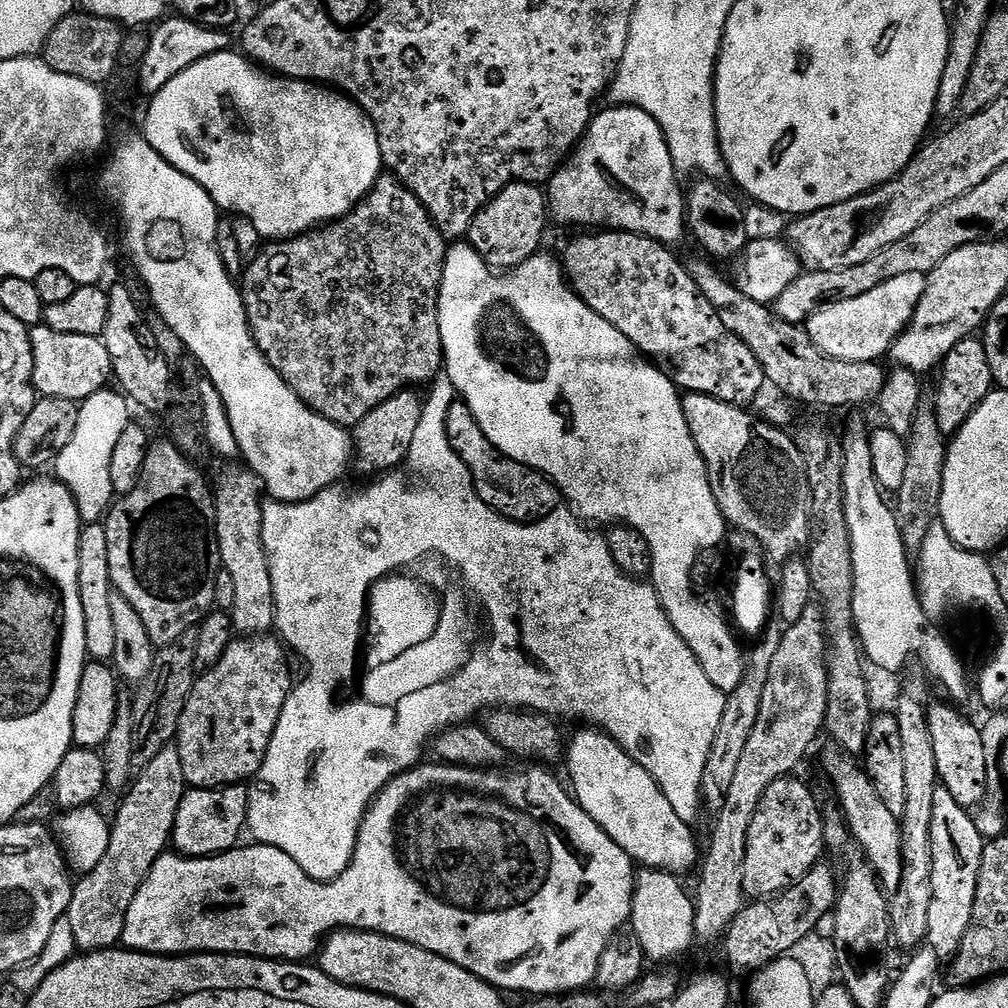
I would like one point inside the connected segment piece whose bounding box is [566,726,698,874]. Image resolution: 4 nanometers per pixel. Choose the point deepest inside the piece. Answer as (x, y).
(628, 805)

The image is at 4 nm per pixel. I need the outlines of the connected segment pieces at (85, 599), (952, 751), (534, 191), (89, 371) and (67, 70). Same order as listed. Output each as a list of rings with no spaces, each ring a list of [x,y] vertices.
[[[103,523],[84,524],[80,529],[78,542],[78,598],[82,598],[82,618],[86,618],[86,650],[96,662],[111,661],[114,654],[114,622],[110,611],[112,597],[112,579],[110,578],[110,542],[106,542],[106,530]]]
[[[933,703],[928,709],[930,738],[934,738],[934,758],[938,758],[940,784],[954,794],[954,802],[958,802],[958,806],[975,810],[990,796],[981,729],[976,724],[972,725],[959,712],[959,707],[945,703]]]
[[[511,184],[472,219],[466,240],[493,270],[507,270],[541,251],[547,224],[550,224],[550,209],[545,193],[534,184]]]
[[[43,326],[33,327],[30,335],[34,350],[32,384],[41,397],[66,398],[81,402],[109,387],[113,379],[112,363],[101,337],[58,334],[58,330]]]
[[[77,10],[62,18],[62,22],[50,30],[50,38],[46,38],[42,49],[42,58],[58,70],[58,74],[70,74],[70,78],[82,78],[82,82],[103,85],[104,80],[111,81],[115,77],[125,35],[125,29],[114,21]]]

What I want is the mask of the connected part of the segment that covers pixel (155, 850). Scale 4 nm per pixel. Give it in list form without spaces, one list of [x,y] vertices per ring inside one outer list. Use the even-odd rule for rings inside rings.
[[[175,746],[163,748],[156,757],[139,769],[130,787],[123,793],[124,801],[111,821],[110,846],[89,876],[75,881],[66,919],[74,930],[74,942],[81,953],[101,952],[115,948],[123,941],[126,910],[134,902],[134,894],[146,882],[154,862],[169,847],[174,818],[182,802],[186,785],[182,774],[182,758]]]

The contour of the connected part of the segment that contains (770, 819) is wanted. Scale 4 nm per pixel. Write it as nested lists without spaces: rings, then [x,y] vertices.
[[[784,776],[766,794],[762,794],[762,802],[758,806],[758,814],[754,814],[754,822],[750,822],[750,834],[746,838],[746,874],[744,875],[744,895],[748,898],[771,898],[777,892],[783,892],[791,884],[801,880],[808,871],[821,863],[825,855],[824,821],[820,816],[820,804],[816,796],[792,776]]]

